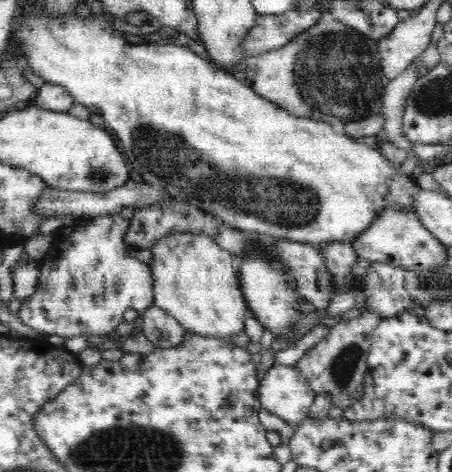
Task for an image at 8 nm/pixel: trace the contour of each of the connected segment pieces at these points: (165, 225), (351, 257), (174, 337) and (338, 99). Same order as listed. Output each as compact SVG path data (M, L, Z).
M171 199L172 202L168 202L166 206L148 206L140 210L136 210L131 220L129 220L130 226L128 226L128 232L124 238L126 243L126 250L134 258L139 261L145 262L149 265L151 261L151 245L158 237L165 235L169 231L180 232L194 232L204 234L213 238L217 232L217 226L222 225L223 222L216 218L212 218L212 215L205 214L204 211L199 210L196 206Z
M324 242L318 246L322 251L322 257L326 261L326 267L332 273L336 281L340 283L340 289L343 290L343 277L349 273L354 264L358 262L359 256L354 251L351 242Z
M156 305L142 312L142 334L157 348L181 344L187 330L166 311Z
M329 14L315 27L300 32L300 35L283 47L246 58L244 62L236 66L236 70L224 71L235 76L236 80L242 84L252 88L261 98L269 100L281 110L288 111L288 114L294 115L296 118L330 123L333 126L380 114L385 86L391 81L383 73L378 41L339 22Z

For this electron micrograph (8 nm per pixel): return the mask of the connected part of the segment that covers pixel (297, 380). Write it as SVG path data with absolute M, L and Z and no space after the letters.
M273 364L257 391L262 409L294 426L301 424L317 394L294 366Z

